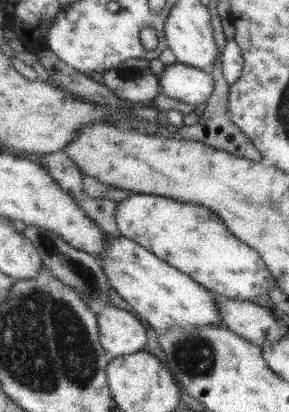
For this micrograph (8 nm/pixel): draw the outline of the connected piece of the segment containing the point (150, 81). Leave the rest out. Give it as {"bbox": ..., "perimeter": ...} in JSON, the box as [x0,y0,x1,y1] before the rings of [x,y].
{"bbox":[102,59,161,105],"perimeter":[[[128,59],[120,66],[102,74],[102,84],[108,86],[118,97],[134,105],[152,105],[152,99],[161,93],[161,74],[157,62],[150,59]]]}

